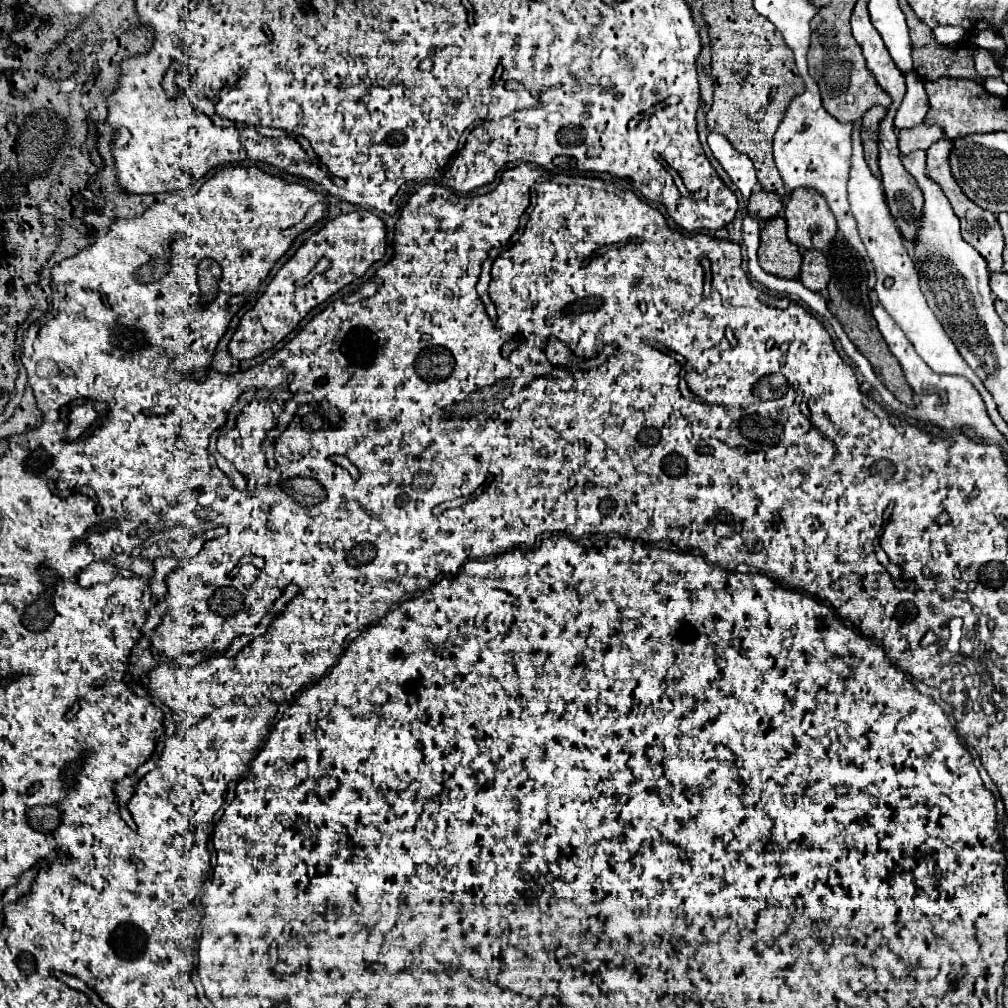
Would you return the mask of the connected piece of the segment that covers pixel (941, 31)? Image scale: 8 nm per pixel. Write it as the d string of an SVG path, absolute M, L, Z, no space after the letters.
M936 27L934 37L940 43L956 43L956 41L962 41L966 37L966 31L962 27Z

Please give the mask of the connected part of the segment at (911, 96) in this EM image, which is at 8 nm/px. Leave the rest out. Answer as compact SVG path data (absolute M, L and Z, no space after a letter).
M914 71L906 73L906 87L908 89L906 89L904 101L898 107L896 119L894 119L896 129L904 129L904 127L910 129L910 127L920 125L930 109L930 103L928 103L926 91L924 91L924 83Z

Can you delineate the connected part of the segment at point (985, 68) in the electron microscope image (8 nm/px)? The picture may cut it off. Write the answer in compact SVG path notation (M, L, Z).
M980 49L976 53L974 63L976 63L976 73L980 77L1000 77L1000 69L998 69L998 65L994 63L994 59L990 57L990 53L986 49Z

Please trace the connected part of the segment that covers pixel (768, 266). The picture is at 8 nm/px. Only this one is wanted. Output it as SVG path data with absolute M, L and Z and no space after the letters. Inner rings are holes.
M774 217L764 223L760 233L760 249L758 249L760 267L766 273L774 273L776 277L796 279L800 275L800 249L788 241L786 237L786 221L782 217Z

